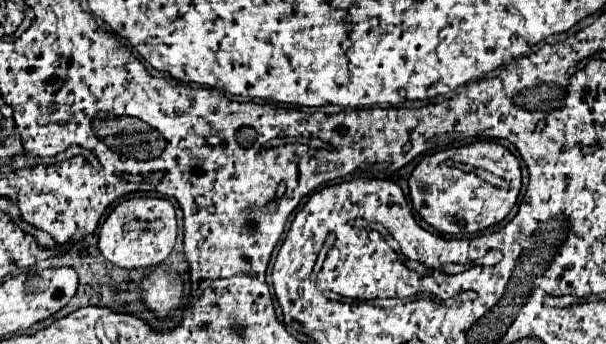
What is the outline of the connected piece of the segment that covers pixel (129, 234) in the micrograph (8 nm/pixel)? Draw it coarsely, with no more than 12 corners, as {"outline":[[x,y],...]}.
{"outline":[[130,198],[104,220],[98,250],[134,270],[176,242],[166,198]]}

